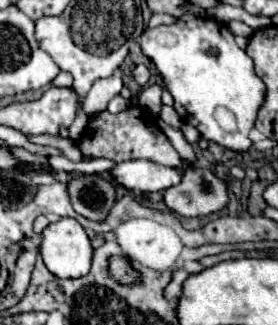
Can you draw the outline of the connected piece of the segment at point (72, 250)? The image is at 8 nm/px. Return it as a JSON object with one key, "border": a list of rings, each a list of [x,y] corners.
{"border":[[[60,218],[44,228],[40,254],[46,268],[58,278],[80,278],[90,272],[92,246],[74,218]]]}

